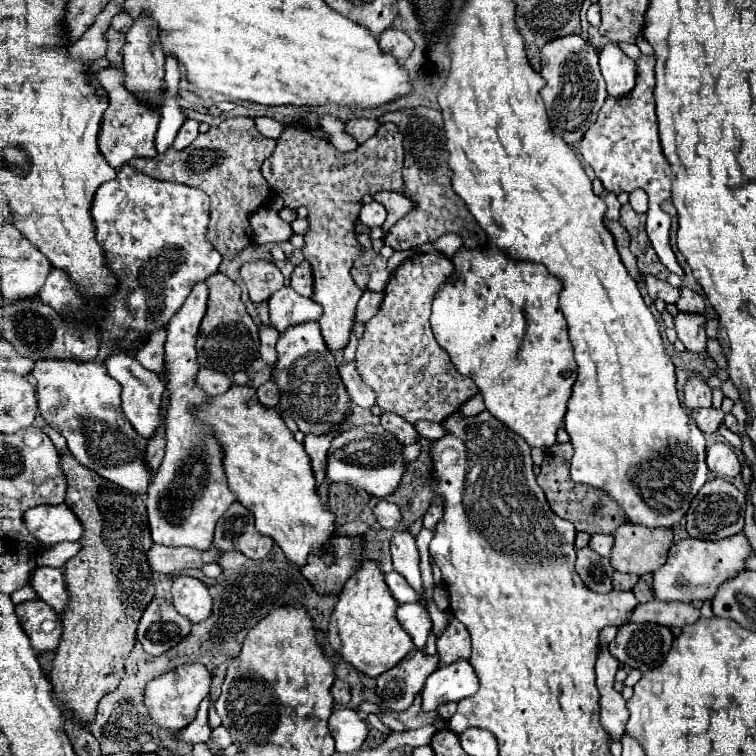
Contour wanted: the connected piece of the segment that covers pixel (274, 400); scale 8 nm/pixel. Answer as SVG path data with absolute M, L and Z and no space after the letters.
M266 381L264 385L260 385L258 389L258 399L260 399L260 403L262 405L266 405L266 407L276 407L278 405L278 389L276 389L276 383L274 381Z

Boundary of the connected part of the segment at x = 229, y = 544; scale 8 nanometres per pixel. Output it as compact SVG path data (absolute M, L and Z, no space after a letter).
M232 503L216 523L214 545L220 551L240 551L250 559L264 559L272 543L270 537L256 531L252 513L240 503Z

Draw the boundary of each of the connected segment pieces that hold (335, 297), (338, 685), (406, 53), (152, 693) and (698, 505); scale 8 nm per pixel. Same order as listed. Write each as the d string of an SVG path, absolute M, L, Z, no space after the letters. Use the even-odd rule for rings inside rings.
M394 123L380 125L374 137L350 153L342 153L332 147L330 141L314 137L306 127L286 125L284 133L276 139L272 155L262 163L262 175L270 189L284 199L286 207L308 209L308 231L304 235L302 255L312 265L312 299L324 309L318 323L332 353L338 353L348 345L354 309L362 295L362 289L358 289L350 277L354 261L364 253L364 247L354 233L362 197L380 191L404 193L402 163L402 135Z
M336 681L334 687L332 687L332 697L334 697L334 701L338 705L342 705L342 707L348 705L348 701L350 701L350 687L348 687L348 683Z
M386 29L380 37L378 37L380 49L394 55L398 61L404 61L410 57L412 49L414 49L414 41L402 31L402 29Z
M184 663L146 683L144 705L146 705L152 721L160 729L180 731L194 721L198 705L208 695L208 691L210 691L210 671L200 663Z
M722 477L710 479L692 499L692 505L686 513L686 531L690 537L704 541L720 541L732 537L744 529L744 511L746 511L746 495L742 491L738 491L730 481Z

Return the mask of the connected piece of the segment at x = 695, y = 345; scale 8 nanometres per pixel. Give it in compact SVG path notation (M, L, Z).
M678 313L674 317L678 339L684 343L688 351L700 353L706 351L706 317L700 313Z

